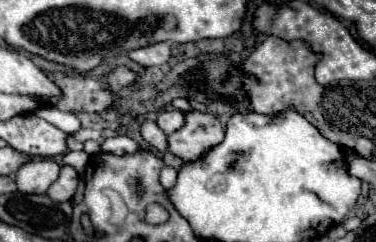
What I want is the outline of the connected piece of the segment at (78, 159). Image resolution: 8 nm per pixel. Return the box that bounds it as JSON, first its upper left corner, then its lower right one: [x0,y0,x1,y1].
[63,151,89,173]

